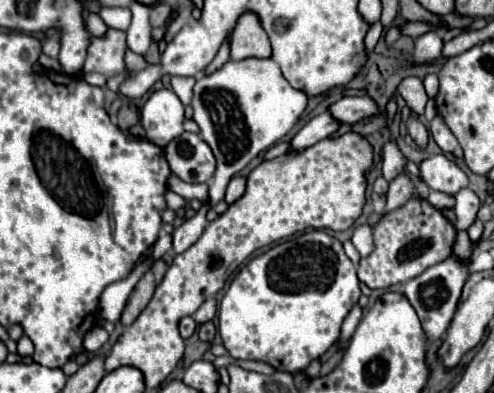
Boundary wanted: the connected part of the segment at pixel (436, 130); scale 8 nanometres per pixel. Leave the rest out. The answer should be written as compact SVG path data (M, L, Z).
M434 117L432 123L430 123L430 133L434 137L434 141L438 143L438 147L442 151L448 151L456 157L462 157L462 149L460 149L460 143L456 141L456 137L452 135L452 131L448 129L448 125L442 121L442 117Z

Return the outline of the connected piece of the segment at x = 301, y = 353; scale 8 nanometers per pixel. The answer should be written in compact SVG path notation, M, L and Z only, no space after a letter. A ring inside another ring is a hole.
M310 231L284 241L254 257L230 283L220 309L220 335L232 359L256 359L270 363L278 371L304 371L310 361L322 357L340 337L340 325L360 299L356 265L346 257L342 243L324 231Z

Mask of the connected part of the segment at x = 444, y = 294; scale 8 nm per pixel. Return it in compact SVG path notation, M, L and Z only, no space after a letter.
M452 255L446 261L426 269L422 275L410 279L404 285L402 295L410 301L410 305L414 305L414 311L418 313L418 317L422 321L422 331L426 333L426 341L440 339L446 333L446 329L452 321L452 315L456 311L456 303L458 303L466 277L468 277L468 265Z

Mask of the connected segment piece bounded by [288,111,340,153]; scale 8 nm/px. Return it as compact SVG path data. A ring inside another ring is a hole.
M326 111L314 119L310 119L290 141L290 147L288 147L288 153L290 151L302 151L322 139L326 139L330 133L334 133L336 129L340 127L340 123Z

